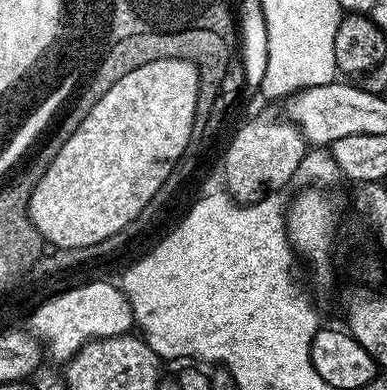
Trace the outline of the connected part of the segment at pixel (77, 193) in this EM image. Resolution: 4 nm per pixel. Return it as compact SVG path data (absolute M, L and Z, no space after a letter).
M154 56L150 62L117 80L93 105L34 186L30 219L43 239L57 249L85 248L127 229L161 190L193 141L197 94L198 67L184 58Z

